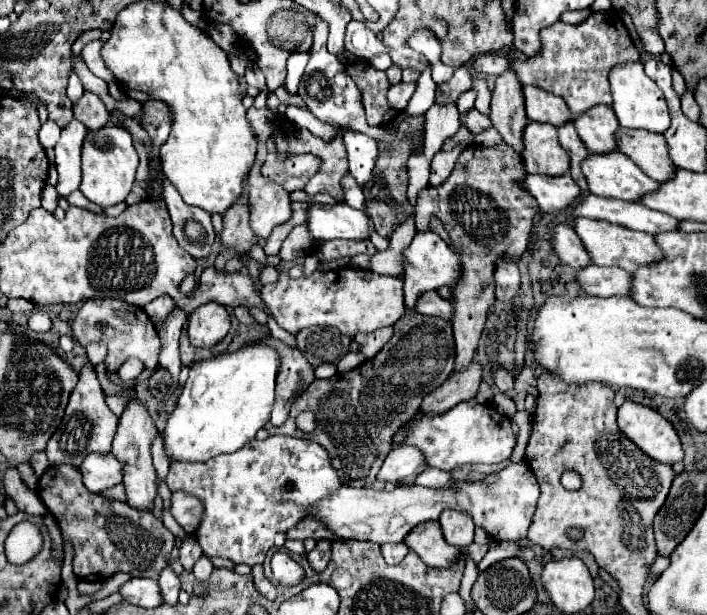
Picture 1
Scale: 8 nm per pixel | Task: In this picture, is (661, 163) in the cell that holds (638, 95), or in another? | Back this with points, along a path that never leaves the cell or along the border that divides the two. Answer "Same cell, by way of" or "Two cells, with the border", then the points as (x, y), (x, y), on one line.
Two cells, with the border (620, 127), (626, 129), (630, 128), (630, 131), (641, 129), (642, 131), (664, 134)

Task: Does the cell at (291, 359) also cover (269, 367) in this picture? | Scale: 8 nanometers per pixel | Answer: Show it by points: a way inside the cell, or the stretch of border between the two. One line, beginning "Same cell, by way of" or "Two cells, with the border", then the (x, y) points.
Two cells, with the border (264, 339), (264, 341), (273, 345), (280, 352), (281, 357), (281, 369), (276, 379), (275, 401), (270, 423)

